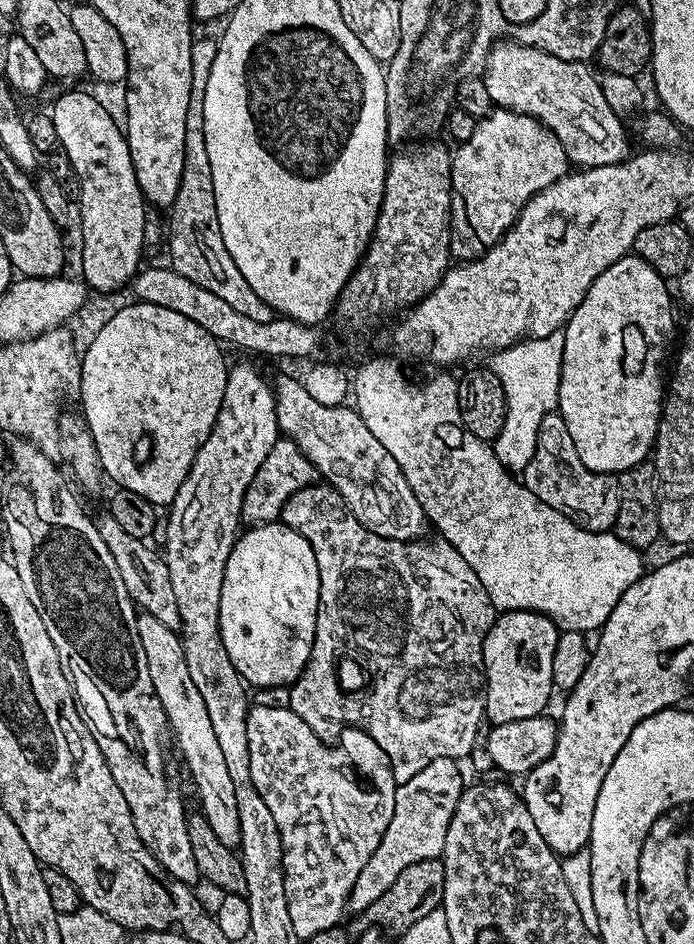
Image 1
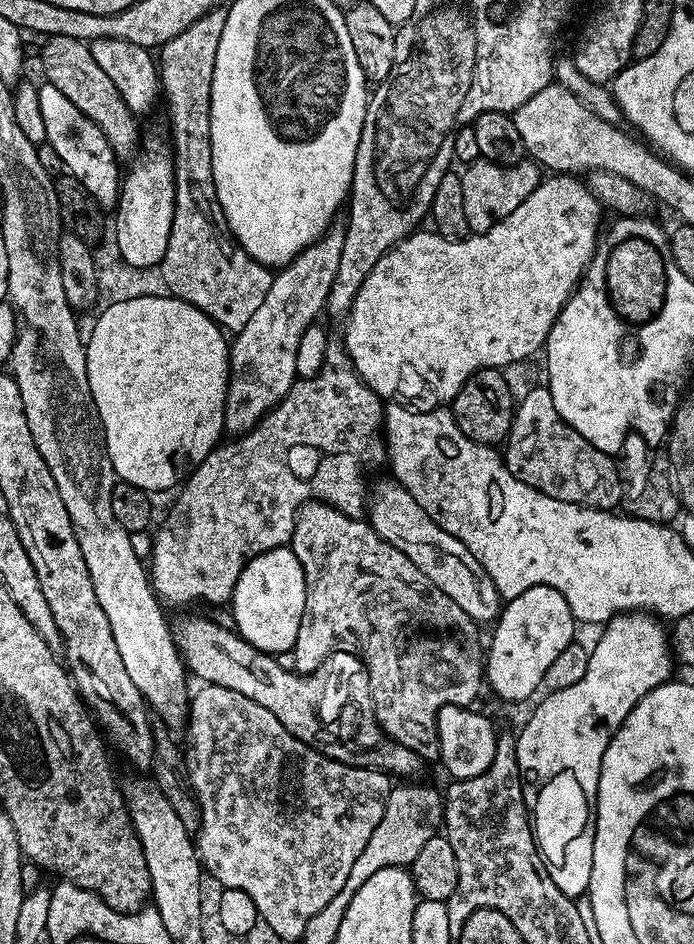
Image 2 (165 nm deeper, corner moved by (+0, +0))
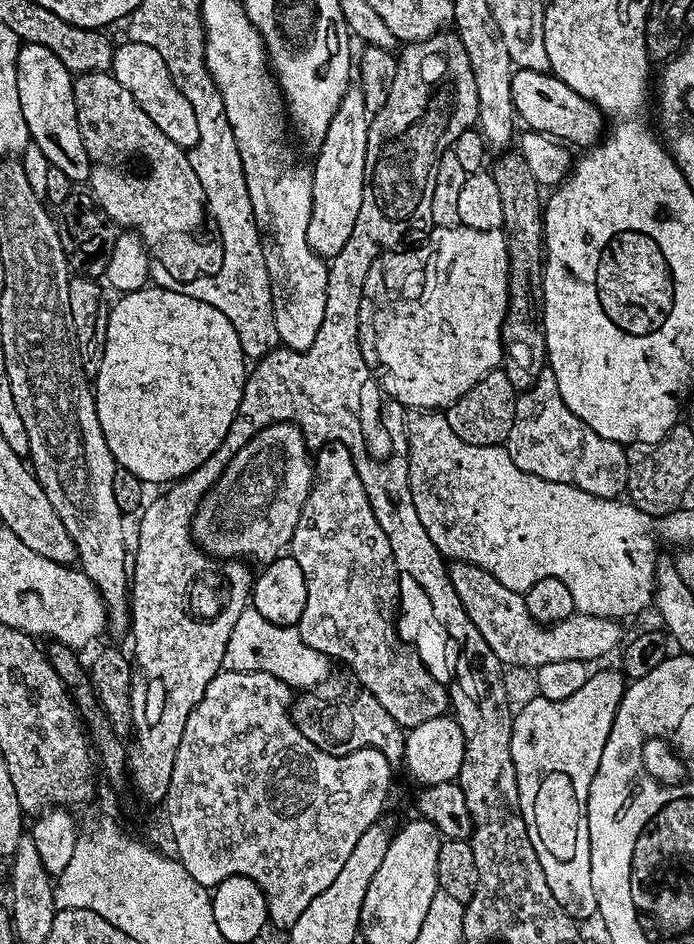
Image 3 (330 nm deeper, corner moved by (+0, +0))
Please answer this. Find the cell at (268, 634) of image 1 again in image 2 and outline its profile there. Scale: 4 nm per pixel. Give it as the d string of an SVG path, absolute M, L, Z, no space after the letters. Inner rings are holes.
M285 546L253 556L242 570L230 601L231 623L239 636L257 652L288 654L295 648L308 593L304 565L305 561L295 556L291 547Z

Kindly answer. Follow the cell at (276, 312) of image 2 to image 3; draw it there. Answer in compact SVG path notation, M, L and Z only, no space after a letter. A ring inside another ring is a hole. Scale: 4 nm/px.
M359 86L349 87L342 98L334 118L324 135L324 141L315 149L316 165L311 165L312 174L312 213L310 226L306 230L306 238L312 251L319 256L331 258L337 256L350 239L354 231L354 222L358 222L358 210L362 210L362 194L364 193L364 171L366 170L366 138L368 137L368 121L370 114L366 110L366 98L362 96Z

